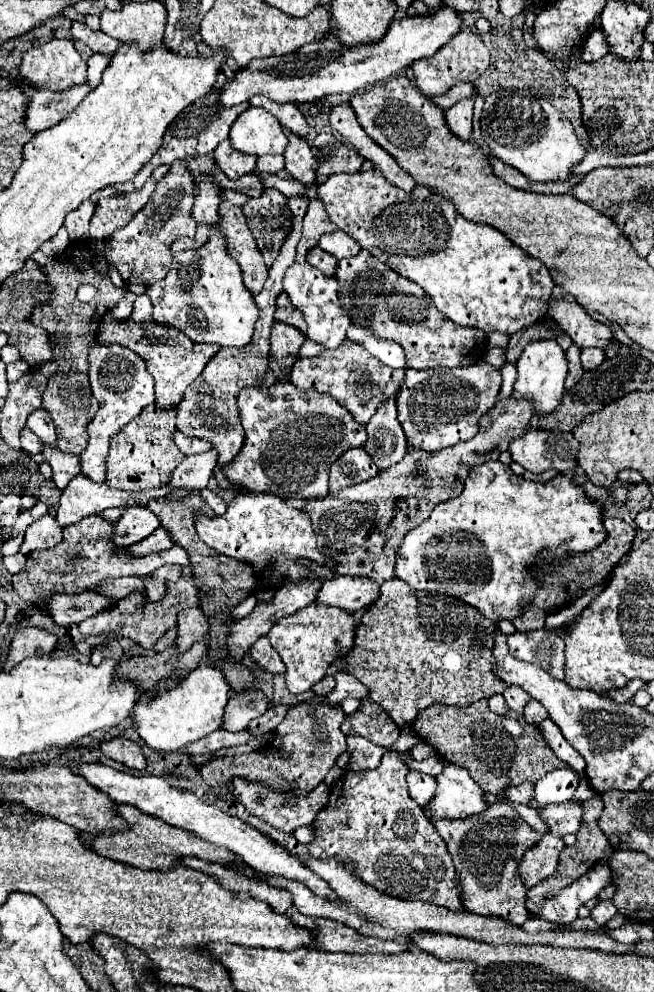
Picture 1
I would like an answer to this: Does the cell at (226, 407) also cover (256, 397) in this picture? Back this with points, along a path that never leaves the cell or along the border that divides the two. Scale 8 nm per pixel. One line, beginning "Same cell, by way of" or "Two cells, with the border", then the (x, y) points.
Two cells, with the border (244, 443), (246, 434), (240, 421), (240, 410), (237, 406), (239, 392), (243, 388), (248, 387), (270, 388), (278, 380)

